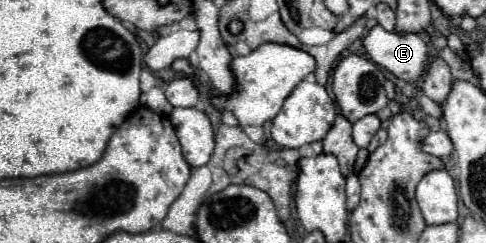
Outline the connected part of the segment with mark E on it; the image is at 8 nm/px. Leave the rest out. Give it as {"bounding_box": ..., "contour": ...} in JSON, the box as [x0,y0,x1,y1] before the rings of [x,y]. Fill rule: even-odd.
{"bounding_box":[363,25,427,81],"contour":[[[381,25],[369,29],[363,37],[367,55],[395,77],[403,81],[417,81],[427,65],[427,45],[415,33],[385,31]]]}

